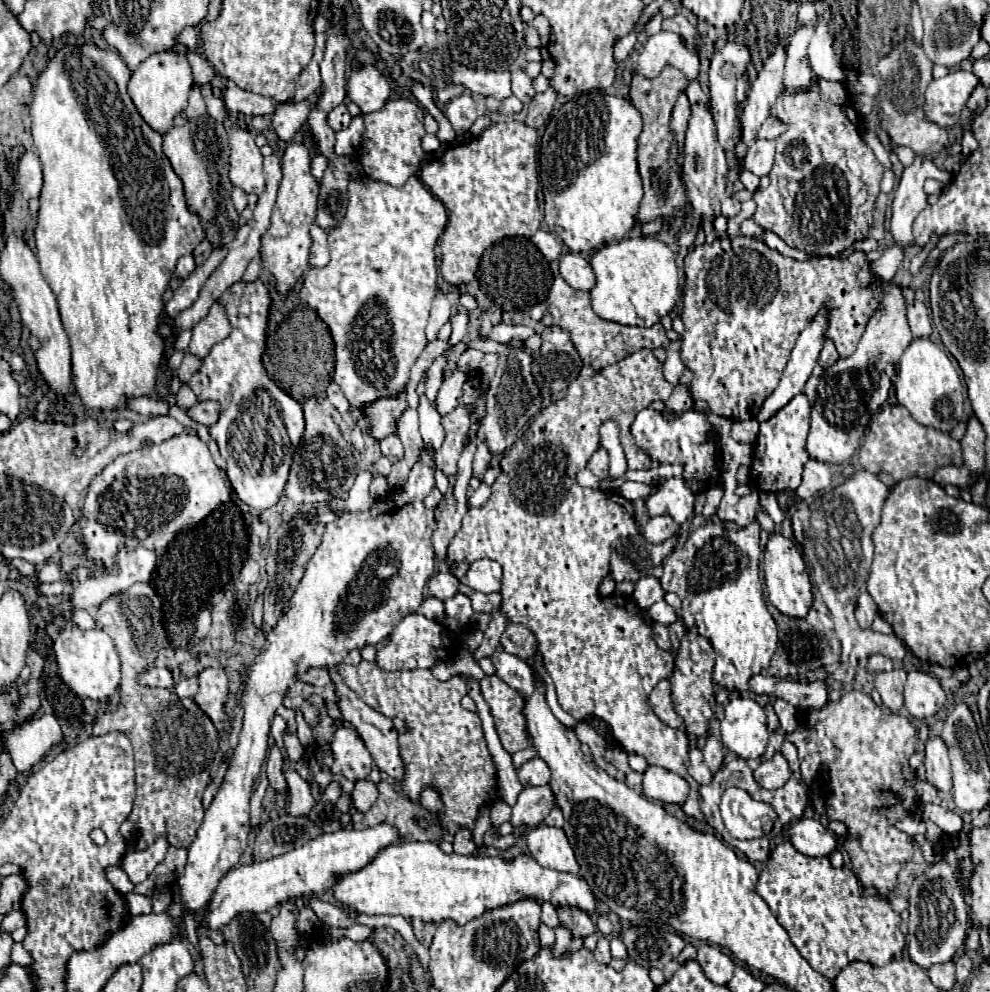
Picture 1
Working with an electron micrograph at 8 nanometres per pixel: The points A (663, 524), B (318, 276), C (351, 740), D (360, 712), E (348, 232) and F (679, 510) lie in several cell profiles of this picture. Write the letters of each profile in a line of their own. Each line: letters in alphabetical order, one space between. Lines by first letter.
A
B E
C
D
F

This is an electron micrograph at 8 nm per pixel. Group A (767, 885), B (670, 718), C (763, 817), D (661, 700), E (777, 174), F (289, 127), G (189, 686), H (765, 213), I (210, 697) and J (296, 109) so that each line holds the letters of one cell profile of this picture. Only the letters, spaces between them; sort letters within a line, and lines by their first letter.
A
B D
C
E H
F J
G
I

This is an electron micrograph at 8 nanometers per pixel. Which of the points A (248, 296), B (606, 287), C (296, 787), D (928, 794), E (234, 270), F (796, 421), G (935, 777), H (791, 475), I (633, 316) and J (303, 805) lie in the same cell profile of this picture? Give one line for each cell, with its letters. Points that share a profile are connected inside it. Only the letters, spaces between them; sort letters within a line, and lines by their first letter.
A
B I
C J
D
E
F H
G

